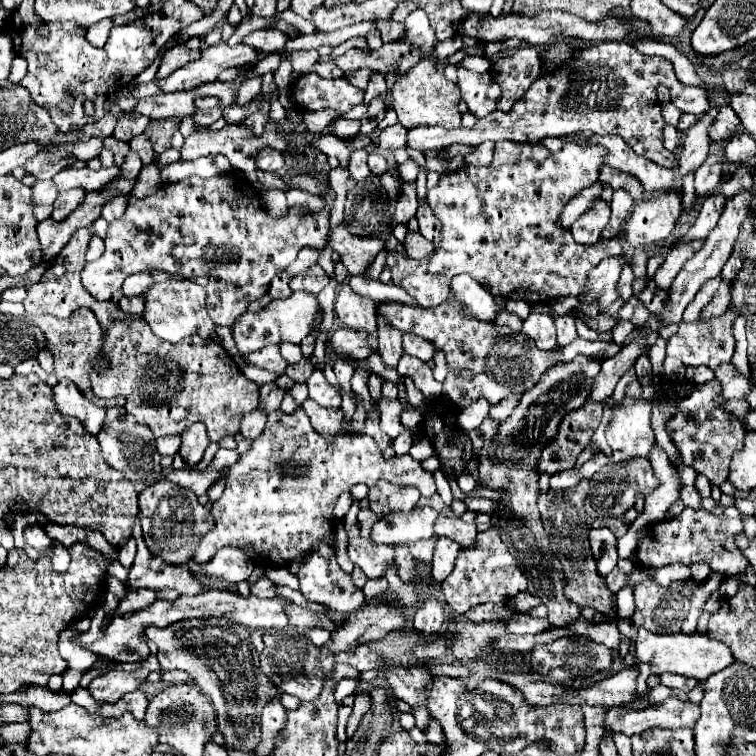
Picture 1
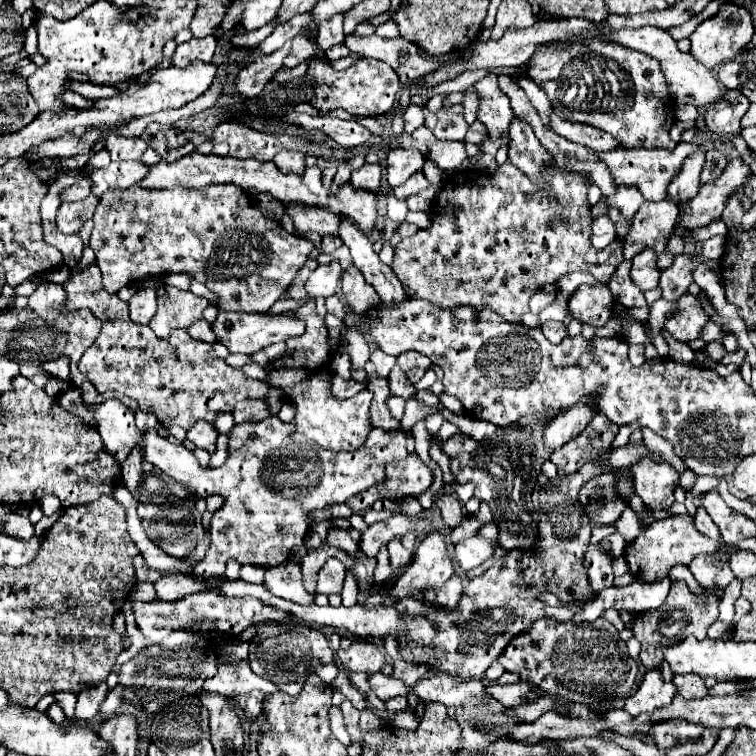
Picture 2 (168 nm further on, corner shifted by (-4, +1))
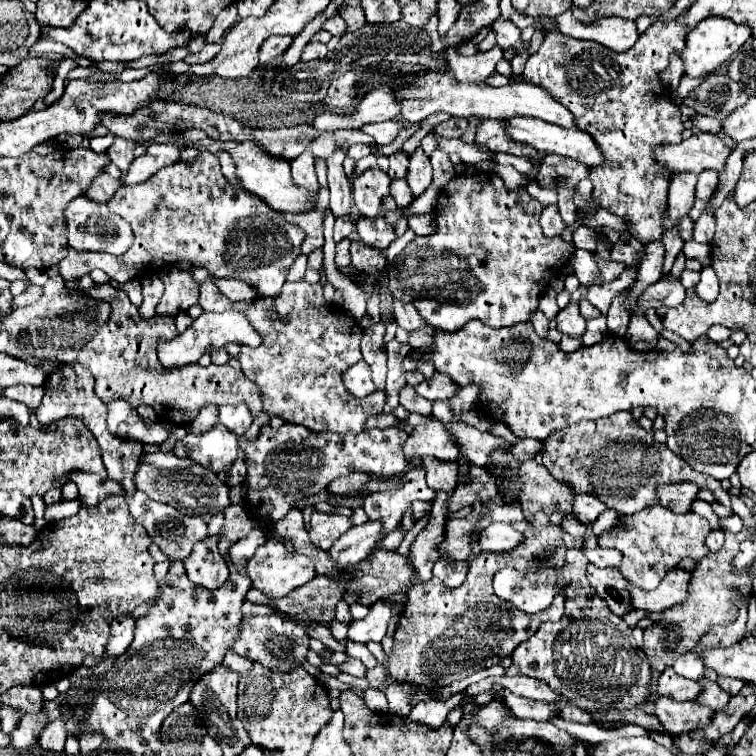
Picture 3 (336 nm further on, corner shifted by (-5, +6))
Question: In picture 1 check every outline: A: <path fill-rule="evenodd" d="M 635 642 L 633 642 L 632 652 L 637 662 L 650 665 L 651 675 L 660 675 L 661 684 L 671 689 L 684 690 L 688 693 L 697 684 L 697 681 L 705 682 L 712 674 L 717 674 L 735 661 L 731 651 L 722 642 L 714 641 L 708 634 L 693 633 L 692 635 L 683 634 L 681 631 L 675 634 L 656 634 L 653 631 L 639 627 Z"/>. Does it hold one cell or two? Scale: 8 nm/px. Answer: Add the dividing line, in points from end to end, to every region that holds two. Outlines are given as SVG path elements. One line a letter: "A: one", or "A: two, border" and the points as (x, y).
A: two, border (660, 675), (670, 672), (697, 680)

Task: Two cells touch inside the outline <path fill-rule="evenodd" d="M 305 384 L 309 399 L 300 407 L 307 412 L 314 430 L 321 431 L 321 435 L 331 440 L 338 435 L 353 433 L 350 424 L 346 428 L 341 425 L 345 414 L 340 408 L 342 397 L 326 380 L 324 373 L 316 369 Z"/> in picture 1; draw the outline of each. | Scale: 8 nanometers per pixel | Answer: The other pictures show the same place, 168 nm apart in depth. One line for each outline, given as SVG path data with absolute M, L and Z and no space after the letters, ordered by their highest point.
M316 369L305 384L309 399L326 408L341 409L342 397L340 393L326 380L324 373L320 370Z
M307 399L300 407L307 412L314 430L321 431L321 435L328 436L331 440L335 436L354 432L350 424L346 428L341 425L345 414L341 409L326 408L311 399Z

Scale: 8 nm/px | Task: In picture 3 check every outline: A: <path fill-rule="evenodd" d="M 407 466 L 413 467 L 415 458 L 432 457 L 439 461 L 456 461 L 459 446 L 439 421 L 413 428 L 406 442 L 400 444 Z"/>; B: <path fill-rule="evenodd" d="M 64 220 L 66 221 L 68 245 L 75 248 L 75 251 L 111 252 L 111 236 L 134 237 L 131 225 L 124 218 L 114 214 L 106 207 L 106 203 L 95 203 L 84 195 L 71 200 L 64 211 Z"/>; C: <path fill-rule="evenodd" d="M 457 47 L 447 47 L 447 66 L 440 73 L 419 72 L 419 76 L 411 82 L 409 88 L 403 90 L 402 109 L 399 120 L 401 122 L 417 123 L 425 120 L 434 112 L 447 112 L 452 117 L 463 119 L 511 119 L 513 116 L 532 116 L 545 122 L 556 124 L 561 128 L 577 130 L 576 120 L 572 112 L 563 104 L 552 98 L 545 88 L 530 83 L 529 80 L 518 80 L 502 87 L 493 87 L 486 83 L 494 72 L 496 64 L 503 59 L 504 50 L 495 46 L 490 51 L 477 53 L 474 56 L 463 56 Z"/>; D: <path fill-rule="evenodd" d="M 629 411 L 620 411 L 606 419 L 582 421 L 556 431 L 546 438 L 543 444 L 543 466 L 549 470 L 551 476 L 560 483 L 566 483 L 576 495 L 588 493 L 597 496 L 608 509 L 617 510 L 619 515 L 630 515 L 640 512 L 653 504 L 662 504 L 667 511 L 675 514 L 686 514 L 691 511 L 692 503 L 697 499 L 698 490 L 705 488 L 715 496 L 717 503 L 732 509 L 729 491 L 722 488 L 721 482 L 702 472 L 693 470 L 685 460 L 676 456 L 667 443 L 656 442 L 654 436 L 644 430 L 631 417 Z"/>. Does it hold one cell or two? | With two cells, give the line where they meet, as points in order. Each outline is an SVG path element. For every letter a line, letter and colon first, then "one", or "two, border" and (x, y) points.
A: one
B: one
C: two, border (445, 69), (456, 80), (477, 84), (485, 83)
D: two, border (700, 488), (690, 481), (666, 482), (655, 491), (658, 502)

